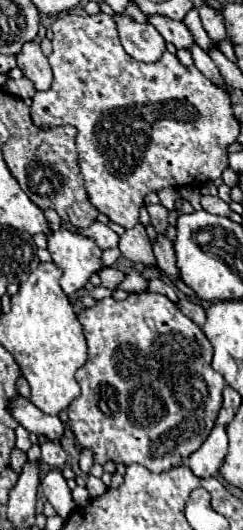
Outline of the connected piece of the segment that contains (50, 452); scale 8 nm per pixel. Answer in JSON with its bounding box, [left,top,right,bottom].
[41,442,67,470]

